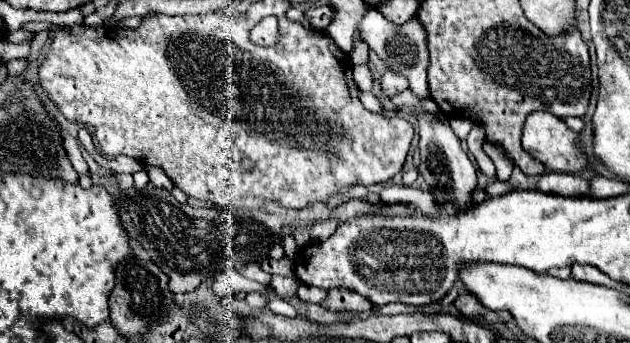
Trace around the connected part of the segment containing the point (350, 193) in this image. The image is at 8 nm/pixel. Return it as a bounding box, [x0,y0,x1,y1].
[327,185,368,209]

